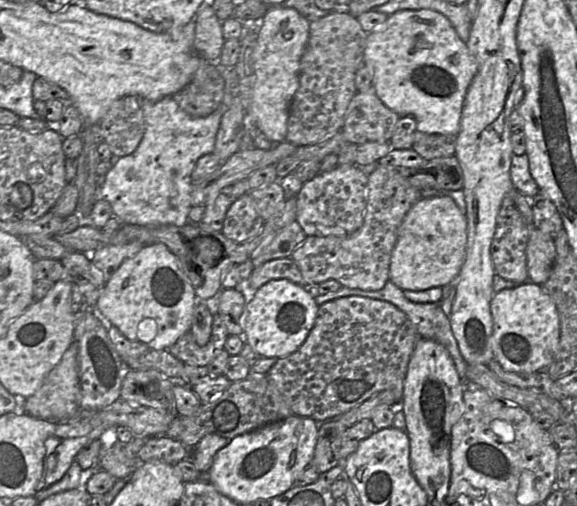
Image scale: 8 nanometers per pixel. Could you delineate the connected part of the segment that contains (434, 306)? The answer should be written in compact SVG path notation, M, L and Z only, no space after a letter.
M388 280L385 286L380 290L361 290L357 288L351 289L347 287L341 287L335 292L329 292L324 295L315 296L314 301L319 307L320 305L328 301L348 296L369 297L372 299L387 301L395 305L399 310L401 310L407 315L407 317L409 318L409 320L414 325L414 327L422 338L435 340L442 344L448 351L450 351L449 353L454 362L458 375L467 387L467 383L469 382L466 377L468 363L464 360L463 356L460 353L458 343L451 329L450 318L443 312L442 308L440 307L440 301L438 303L414 303L408 300L404 296L403 290L393 284L390 280Z

